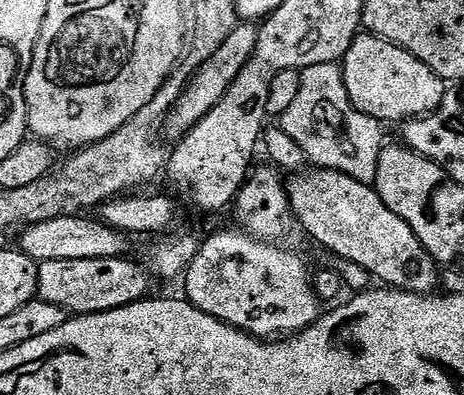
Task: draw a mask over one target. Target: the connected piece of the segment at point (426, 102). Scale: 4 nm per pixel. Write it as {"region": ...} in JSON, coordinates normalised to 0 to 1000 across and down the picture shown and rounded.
{"region":[[[769,94],[739,149],[737,172],[746,230],[763,271],[821,311],[877,311],[927,289],[948,268],[961,233],[961,208],[927,180],[909,149],[892,149],[884,129],[843,114],[819,94]]]}

